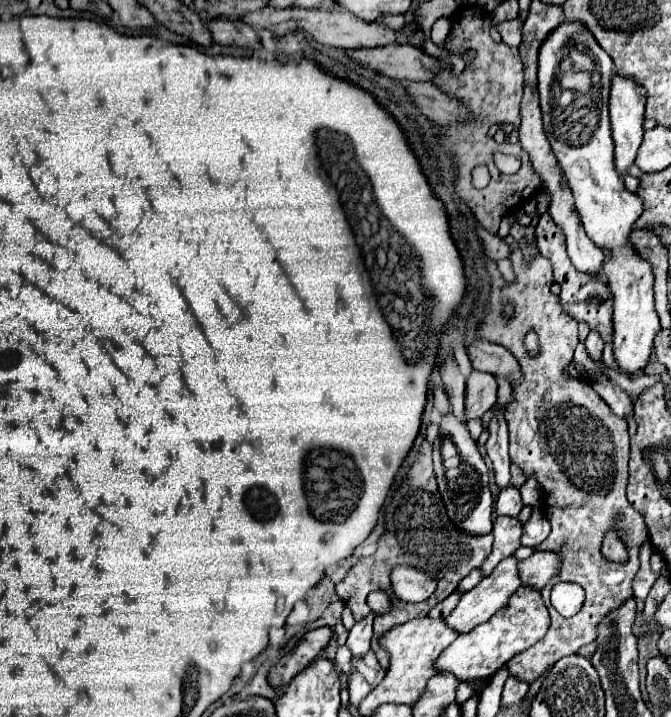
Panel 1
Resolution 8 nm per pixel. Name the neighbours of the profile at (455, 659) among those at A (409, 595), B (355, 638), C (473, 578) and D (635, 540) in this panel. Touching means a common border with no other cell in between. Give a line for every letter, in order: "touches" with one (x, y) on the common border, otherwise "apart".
A: apart
B: apart
C: apart
D: touches (542, 635)

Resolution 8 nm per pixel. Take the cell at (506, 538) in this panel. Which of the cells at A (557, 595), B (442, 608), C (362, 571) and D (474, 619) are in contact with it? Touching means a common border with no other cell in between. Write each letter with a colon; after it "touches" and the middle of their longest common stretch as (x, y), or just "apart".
A: apart
B: apart
C: touches (490, 549)
D: touches (496, 565)

